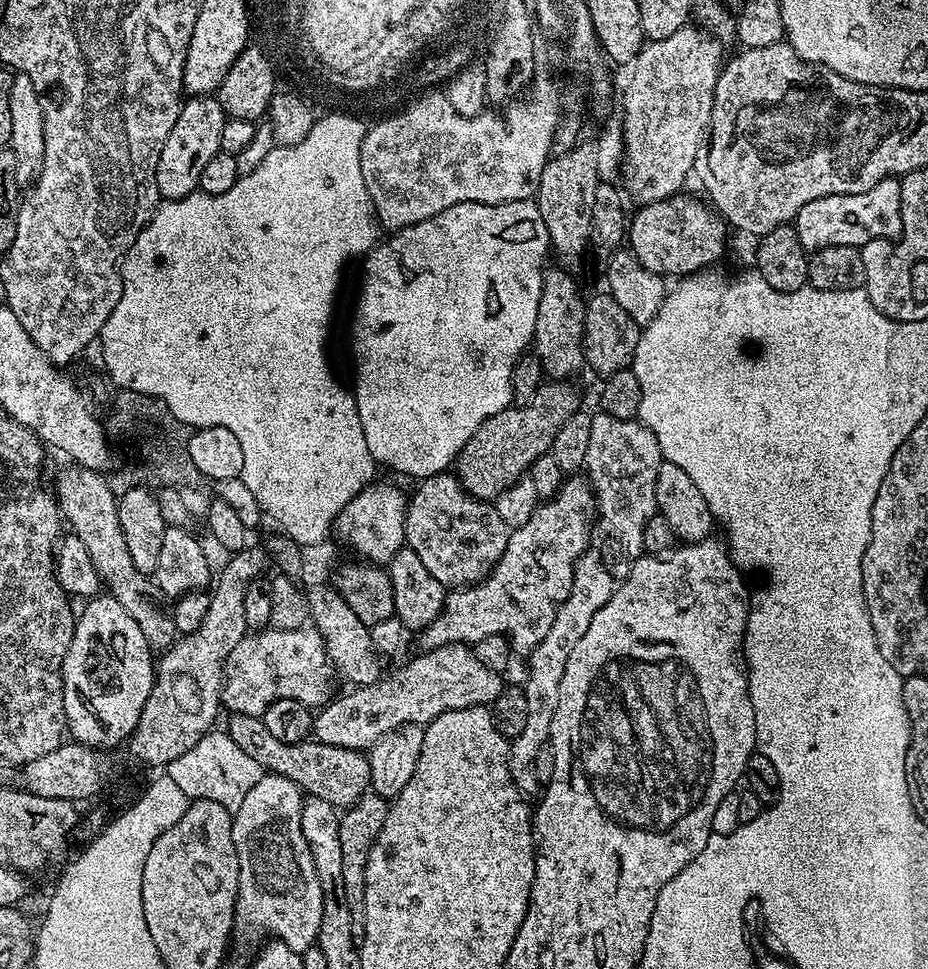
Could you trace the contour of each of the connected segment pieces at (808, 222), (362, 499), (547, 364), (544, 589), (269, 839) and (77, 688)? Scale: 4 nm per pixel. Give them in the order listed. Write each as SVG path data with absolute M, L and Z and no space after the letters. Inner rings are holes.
M883 180L862 194L827 196L806 202L806 206L798 210L794 227L798 242L802 242L804 251L809 254L826 246L854 246L861 249L871 240L899 237L904 230L900 209L900 180Z
M373 482L367 488L362 489L351 502L346 505L338 514L338 518L334 522L334 532L344 544L349 544L357 557L363 558L375 565L387 565L389 560L394 558L394 554L398 554L398 550L405 547L404 539L404 519L406 518L406 510L408 509L408 501L405 493L400 493L392 484L379 484Z
M561 266L545 267L542 278L542 298L538 302L538 322L534 326L534 354L540 359L540 368L544 371L545 377L552 380L568 380L572 378L579 368L585 367L584 362L584 305L586 303L585 293L580 293L576 285L577 277L567 272Z
M580 474L569 475L558 494L541 502L534 514L530 514L530 522L509 531L506 550L502 550L502 558L494 565L491 574L485 580L467 588L449 591L445 595L444 607L448 609L448 616L444 616L440 624L434 624L436 632L444 628L444 632L440 632L444 640L448 642L448 636L456 636L456 644L469 646L476 645L480 640L496 633L507 634L513 649L517 648L521 654L531 652L535 644L546 638L550 626L554 626L558 605L566 602L570 594L576 560L588 549L590 513L595 507L596 494L587 479Z
M264 774L250 788L232 818L232 837L240 871L235 931L248 940L264 935L281 940L298 953L313 947L324 901L318 874L314 874L314 860L302 834L300 810L304 801L302 789L293 780Z
M97 594L87 601L84 613L79 613L66 658L60 673L64 679L64 718L71 739L87 748L109 750L115 744L123 745L140 721L142 706L150 698L154 679L154 656L148 647L138 622L118 606L118 602L107 594Z

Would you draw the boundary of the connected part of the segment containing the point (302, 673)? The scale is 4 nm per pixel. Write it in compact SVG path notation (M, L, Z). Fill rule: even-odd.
M271 626L253 631L230 650L224 667L224 685L220 699L232 714L263 717L275 700L294 698L313 710L333 699L334 665L324 649L324 639L311 626L294 630L278 630Z

